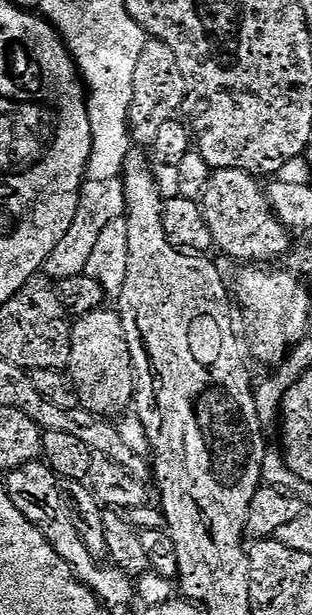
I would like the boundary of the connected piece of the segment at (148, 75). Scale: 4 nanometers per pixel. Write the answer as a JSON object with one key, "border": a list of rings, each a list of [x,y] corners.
{"border":[[[147,40],[144,51],[140,51],[140,60],[136,63],[136,76],[132,82],[132,107],[130,108],[130,135],[135,146],[153,146],[156,134],[166,121],[175,120],[174,113],[183,108],[186,104],[186,80],[184,75],[180,75],[180,63],[176,63],[176,55],[172,52],[172,47],[163,41]]]}

